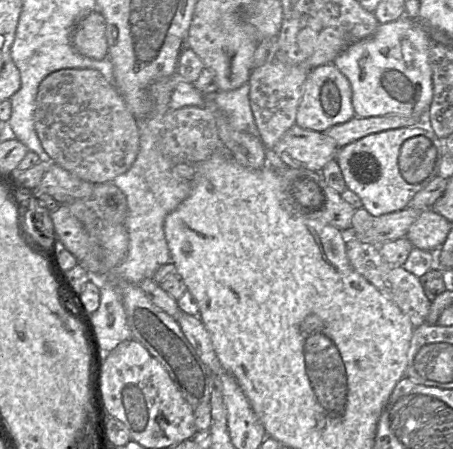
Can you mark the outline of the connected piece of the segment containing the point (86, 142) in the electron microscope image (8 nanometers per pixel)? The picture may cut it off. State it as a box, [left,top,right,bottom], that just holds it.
[34,68,139,184]

